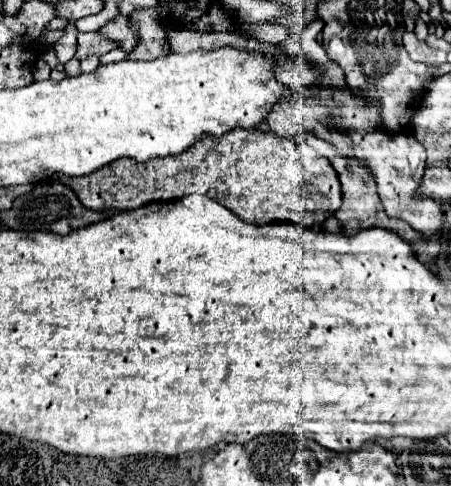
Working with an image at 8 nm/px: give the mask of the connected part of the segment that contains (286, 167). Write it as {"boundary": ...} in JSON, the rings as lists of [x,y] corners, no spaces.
{"boundary":[[[234,128],[220,138],[208,136],[182,154],[152,158],[142,166],[138,166],[138,162],[130,158],[122,158],[122,160],[114,160],[110,166],[104,166],[102,170],[96,170],[94,174],[88,174],[86,178],[66,178],[62,174],[58,178],[78,194],[78,198],[88,210],[98,210],[98,212],[136,210],[140,206],[146,206],[148,202],[170,202],[174,198],[182,198],[198,192],[220,202],[222,206],[226,206],[228,210],[232,210],[244,222],[250,224],[296,222],[312,228],[312,226],[322,226],[322,222],[330,218],[342,204],[342,192],[340,192],[336,170],[330,166],[326,158],[314,156],[304,144],[294,142],[292,138],[276,136],[274,132],[244,130],[244,128]]]}

